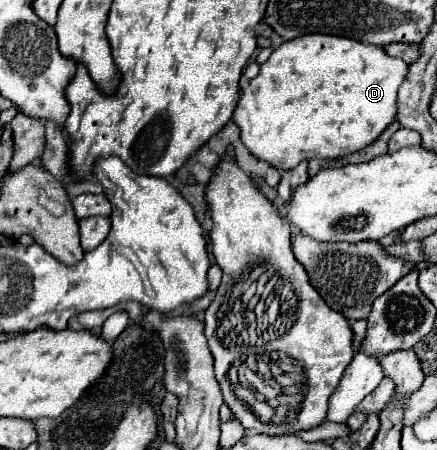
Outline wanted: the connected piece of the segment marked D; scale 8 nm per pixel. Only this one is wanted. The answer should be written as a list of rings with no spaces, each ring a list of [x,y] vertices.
[[[305,34],[293,42],[283,42],[259,74],[243,90],[233,120],[241,130],[243,146],[269,166],[287,172],[299,162],[311,158],[339,158],[371,146],[381,132],[397,120],[397,90],[407,76],[409,66],[389,58],[381,46],[361,44],[357,40],[325,34]]]

